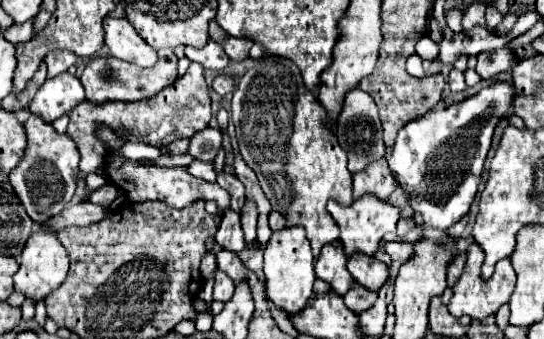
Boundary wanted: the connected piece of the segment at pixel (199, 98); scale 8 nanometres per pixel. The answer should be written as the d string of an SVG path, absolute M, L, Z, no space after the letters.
M190 63L184 77L180 77L174 85L166 87L162 93L158 93L146 101L134 101L134 103L110 101L106 105L82 101L68 115L70 115L68 135L74 139L74 143L80 151L80 171L96 171L100 167L100 157L104 157L104 153L106 153L104 143L100 143L94 137L96 125L102 125L102 123L110 125L114 131L118 131L128 141L142 141L142 143L148 143L154 147L164 147L176 139L192 137L194 133L206 129L210 123L210 117L212 117L204 69L198 63Z

